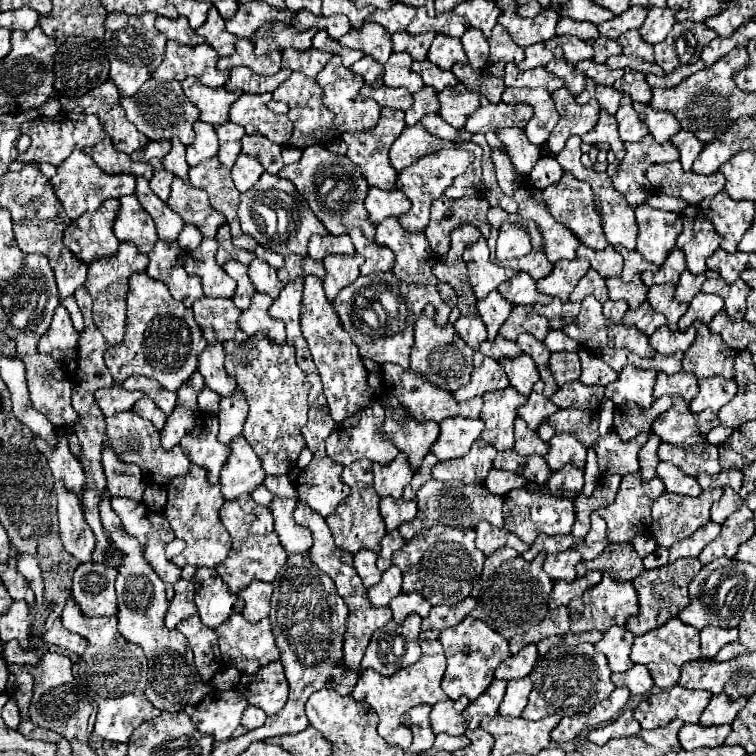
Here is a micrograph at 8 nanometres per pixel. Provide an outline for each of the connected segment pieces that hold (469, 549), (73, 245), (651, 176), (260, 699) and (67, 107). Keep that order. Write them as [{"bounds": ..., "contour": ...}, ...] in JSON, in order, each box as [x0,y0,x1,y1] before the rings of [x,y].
[{"bounds":[393,528,485,604],"contour":[[[425,528],[393,554],[393,564],[403,572],[403,592],[419,592],[429,604],[457,604],[465,600],[481,578],[485,554],[475,546],[473,528]]]},{"bounds":[63,200,119,264],"contour":[[[105,200],[97,212],[83,214],[67,226],[63,244],[69,246],[69,250],[85,264],[115,254],[119,248],[119,240],[113,234],[113,220],[117,212],[119,202]]]},{"bounds":[645,162,725,206],"contour":[[[679,162],[651,164],[645,176],[655,190],[673,198],[681,198],[683,202],[693,206],[697,206],[707,196],[719,194],[725,186],[725,178],[721,172],[701,176],[695,172],[685,172]]]},{"bounds":[237,660,287,716],"contour":[[[275,660],[255,674],[241,674],[237,690],[249,704],[263,708],[267,716],[279,712],[287,702],[287,678],[281,662]]]},{"bounds":[60,82,149,154],"contour":[[[105,82],[99,88],[87,92],[83,98],[71,100],[68,96],[60,98],[62,109],[65,112],[83,112],[83,114],[95,114],[101,120],[101,126],[111,136],[117,150],[125,154],[133,154],[135,150],[141,150],[149,138],[143,136],[125,116],[121,104],[119,104],[119,92],[113,82]]]}]

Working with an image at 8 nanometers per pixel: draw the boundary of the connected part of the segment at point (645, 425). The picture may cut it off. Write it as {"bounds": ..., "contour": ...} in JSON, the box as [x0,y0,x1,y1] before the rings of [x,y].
{"bounds":[613,396,671,440],"contour":[[[661,396],[657,398],[651,408],[643,410],[637,408],[637,404],[625,404],[625,408],[617,406],[615,408],[615,422],[613,422],[613,430],[621,436],[621,440],[631,440],[637,434],[651,430],[651,424],[655,422],[655,418],[663,412],[667,412],[671,408],[671,398],[669,396]]]}

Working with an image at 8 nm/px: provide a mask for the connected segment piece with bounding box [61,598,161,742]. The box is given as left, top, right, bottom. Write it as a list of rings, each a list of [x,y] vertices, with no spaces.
[[[73,598],[67,602],[63,616],[63,626],[69,632],[83,636],[89,642],[87,652],[79,658],[79,676],[85,678],[85,686],[91,698],[97,702],[97,722],[95,732],[103,740],[127,742],[131,732],[143,724],[153,720],[161,710],[153,708],[153,704],[145,696],[147,686],[147,660],[141,648],[129,644],[117,630],[117,618],[85,618]]]

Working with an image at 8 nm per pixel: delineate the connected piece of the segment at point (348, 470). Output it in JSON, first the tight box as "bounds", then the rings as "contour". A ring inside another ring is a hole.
{"bounds":[325,460,387,554],"contour":[[[359,460],[359,462],[353,462],[353,464],[345,466],[343,480],[349,484],[351,494],[335,508],[333,514],[329,514],[325,518],[325,522],[327,522],[327,526],[333,534],[333,540],[335,540],[337,548],[347,550],[351,554],[355,554],[363,548],[379,552],[377,546],[379,546],[381,538],[387,534],[387,530],[385,530],[385,522],[381,520],[381,514],[379,514],[379,496],[373,488],[371,462],[369,460]]]}

